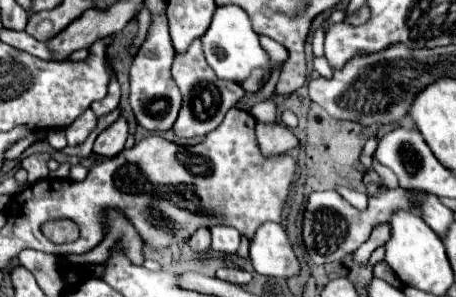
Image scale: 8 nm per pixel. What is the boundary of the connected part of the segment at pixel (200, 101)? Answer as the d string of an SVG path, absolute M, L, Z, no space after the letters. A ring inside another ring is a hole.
M195 39L187 53L177 53L173 61L173 79L183 93L183 105L179 117L173 125L177 137L203 137L205 133L213 131L225 117L225 113L235 107L235 103L243 97L243 87L231 81L219 81L217 75L211 71L203 57L201 39Z

